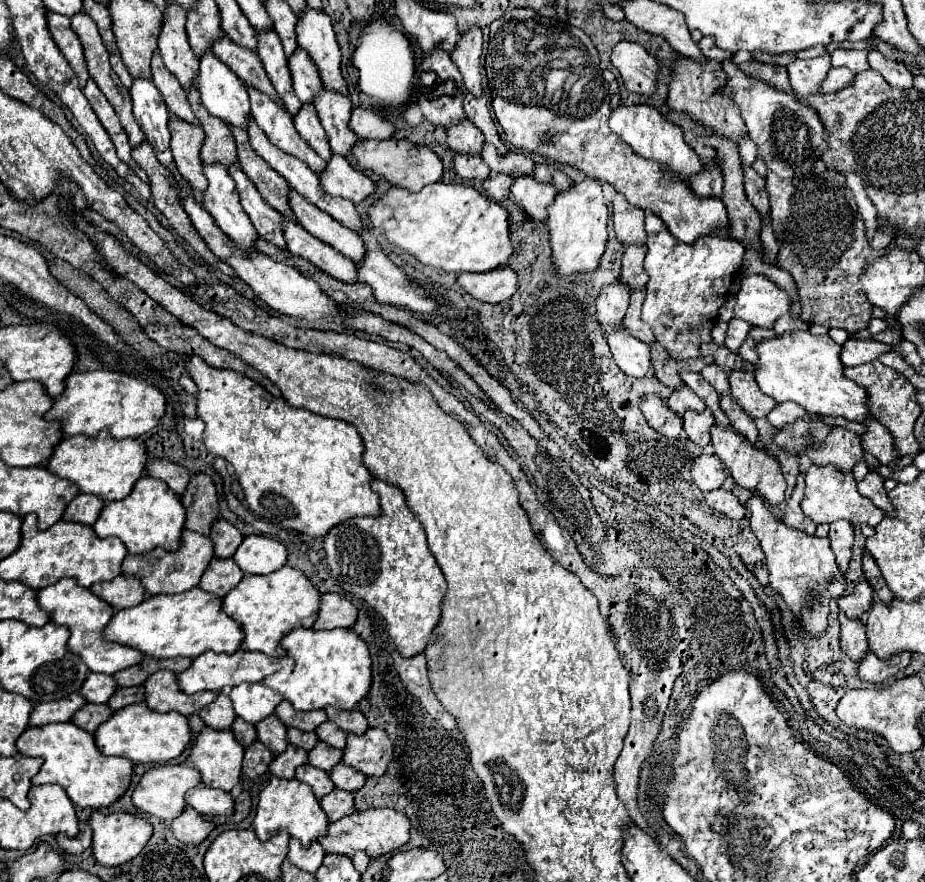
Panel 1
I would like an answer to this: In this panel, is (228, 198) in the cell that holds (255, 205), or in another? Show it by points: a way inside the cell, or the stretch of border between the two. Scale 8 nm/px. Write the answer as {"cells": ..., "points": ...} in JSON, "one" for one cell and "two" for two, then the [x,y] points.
{"cells":"two","points":[[227,166],[228,173],[234,180],[240,203],[259,236]]}

